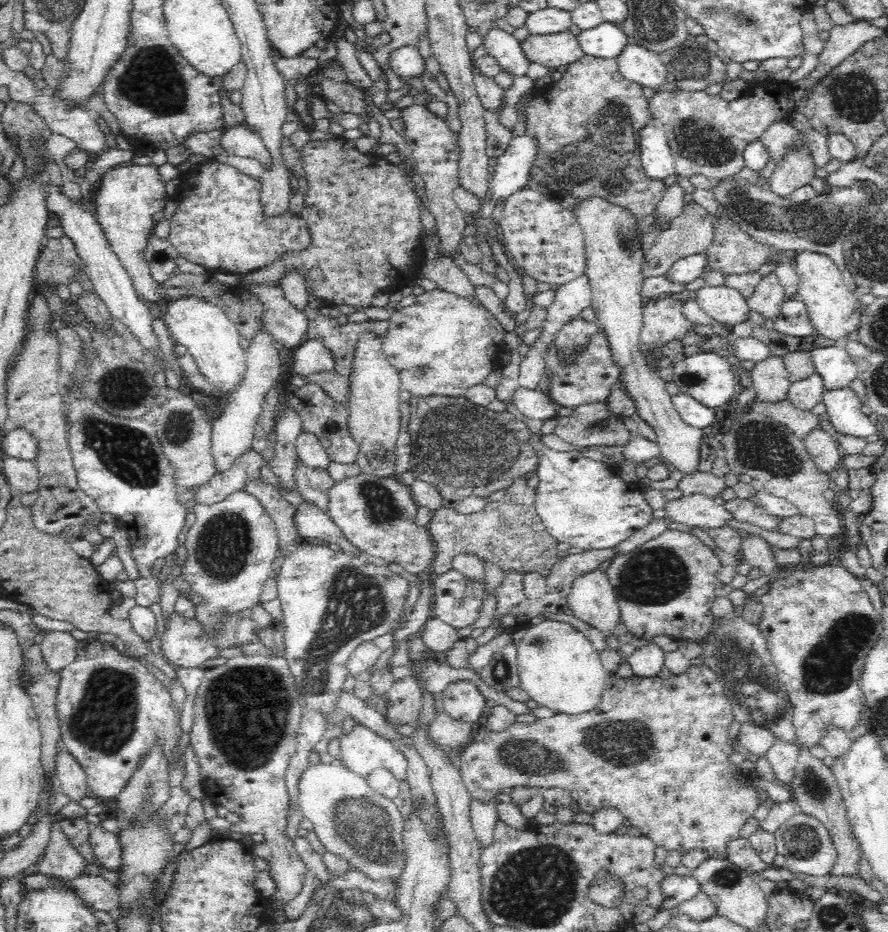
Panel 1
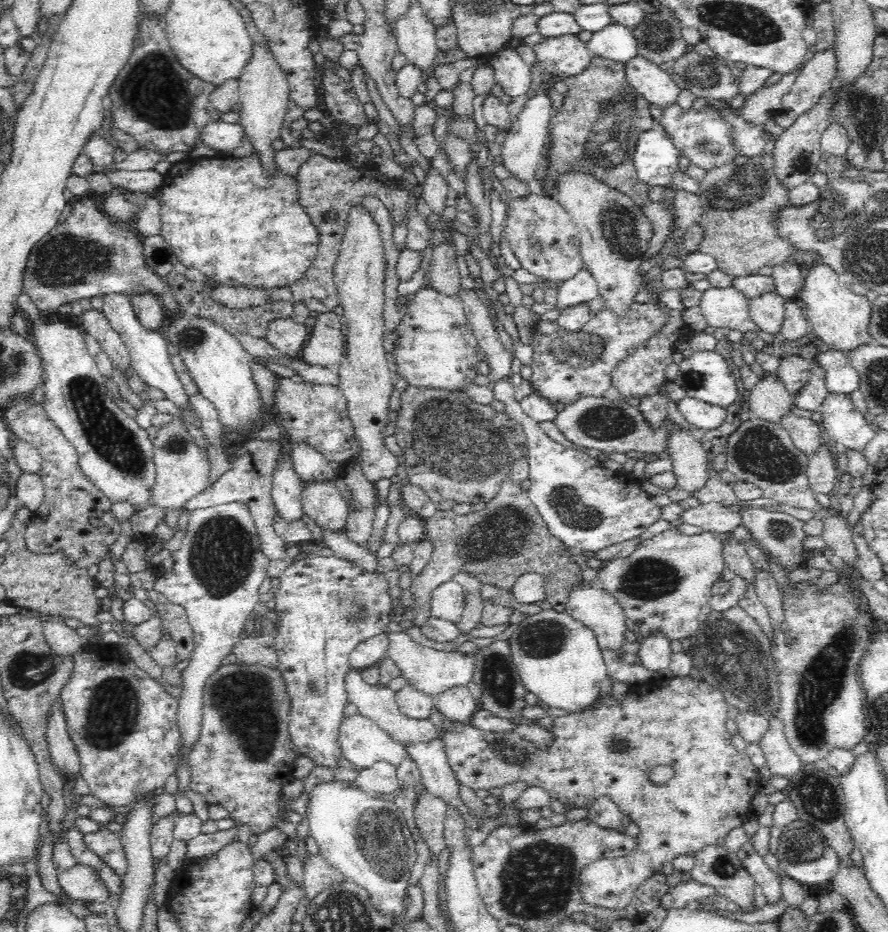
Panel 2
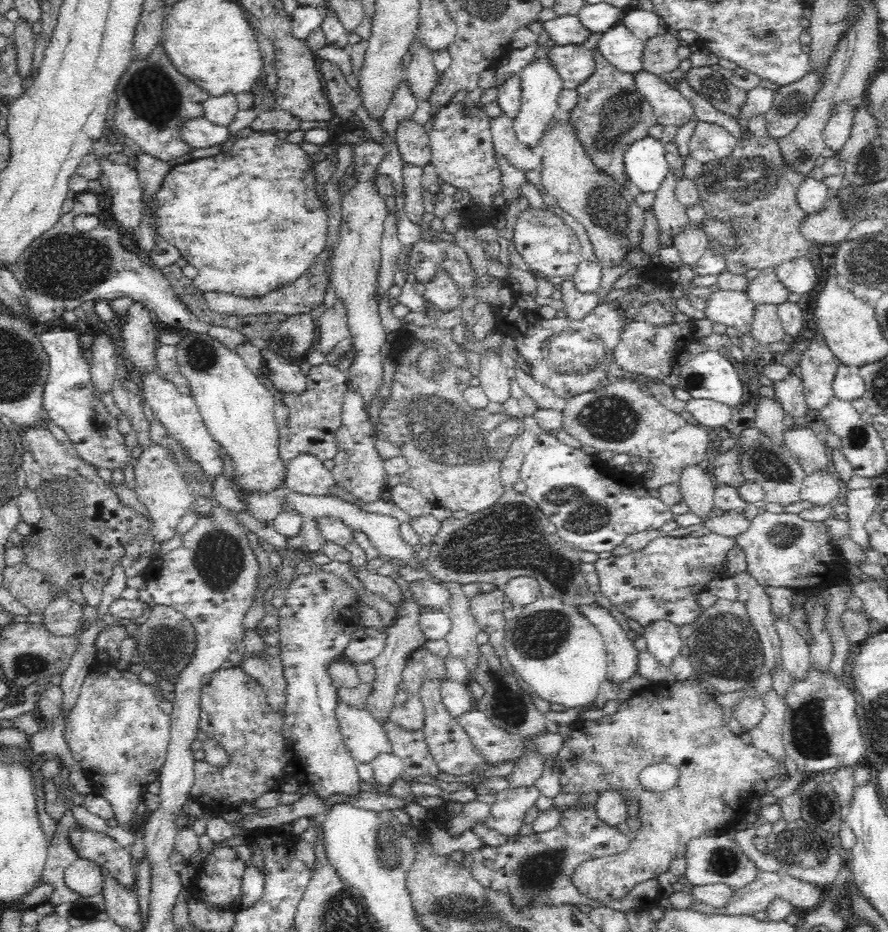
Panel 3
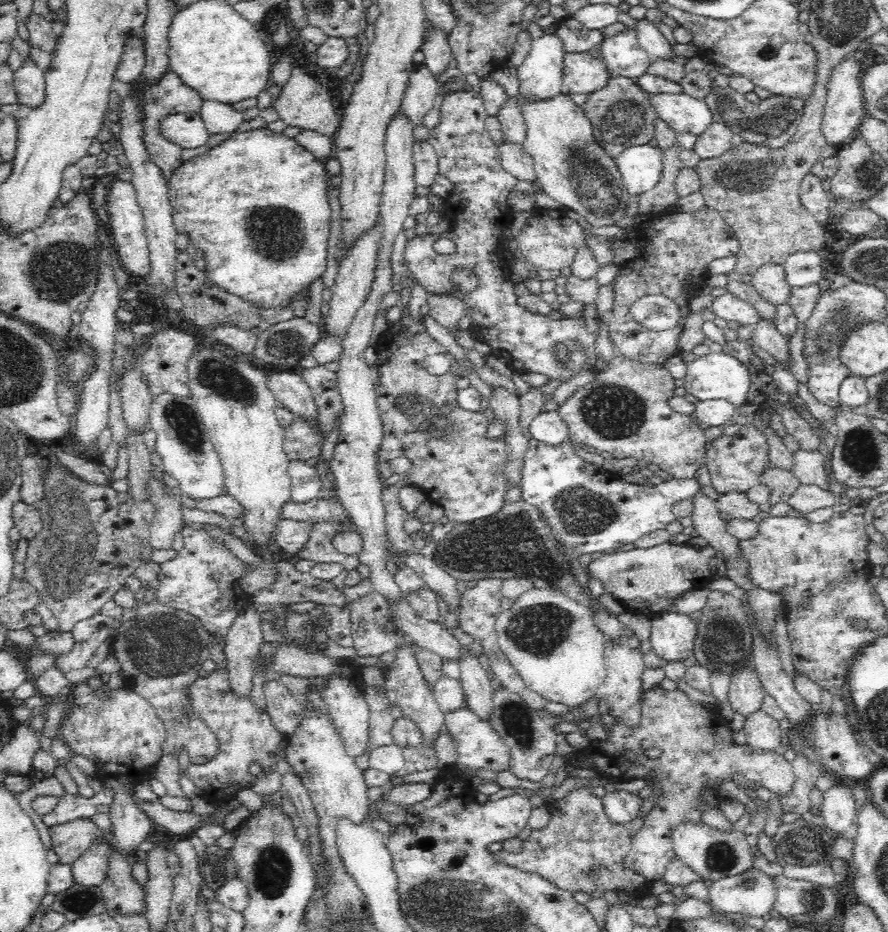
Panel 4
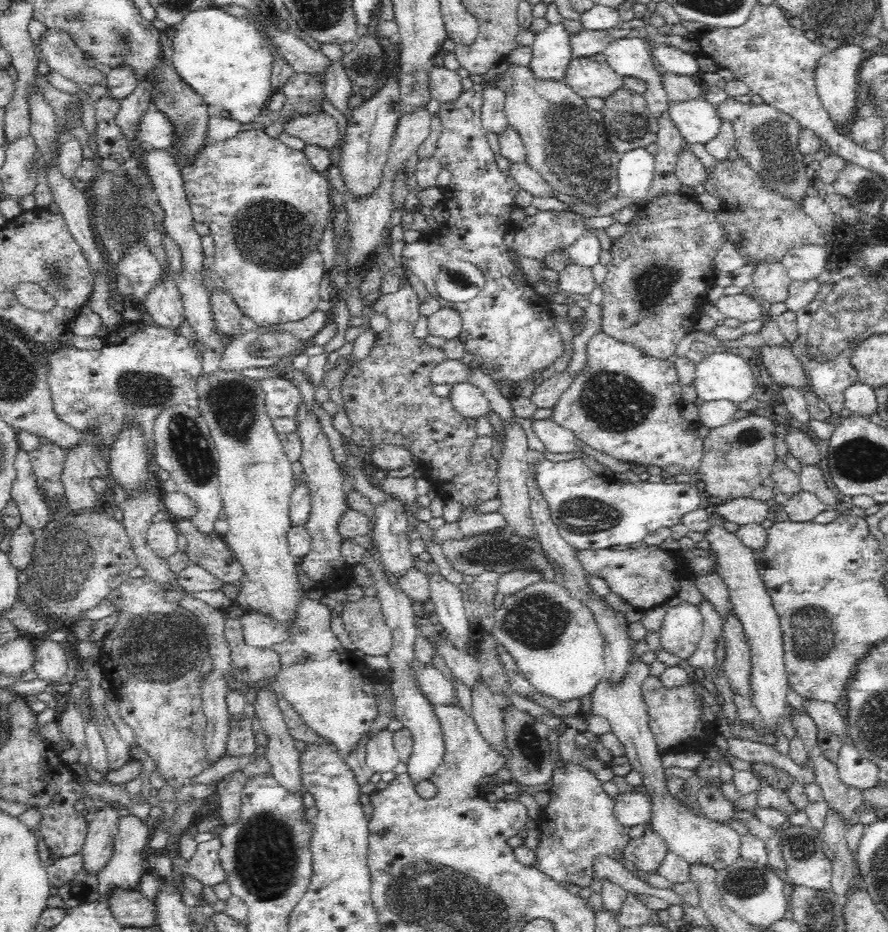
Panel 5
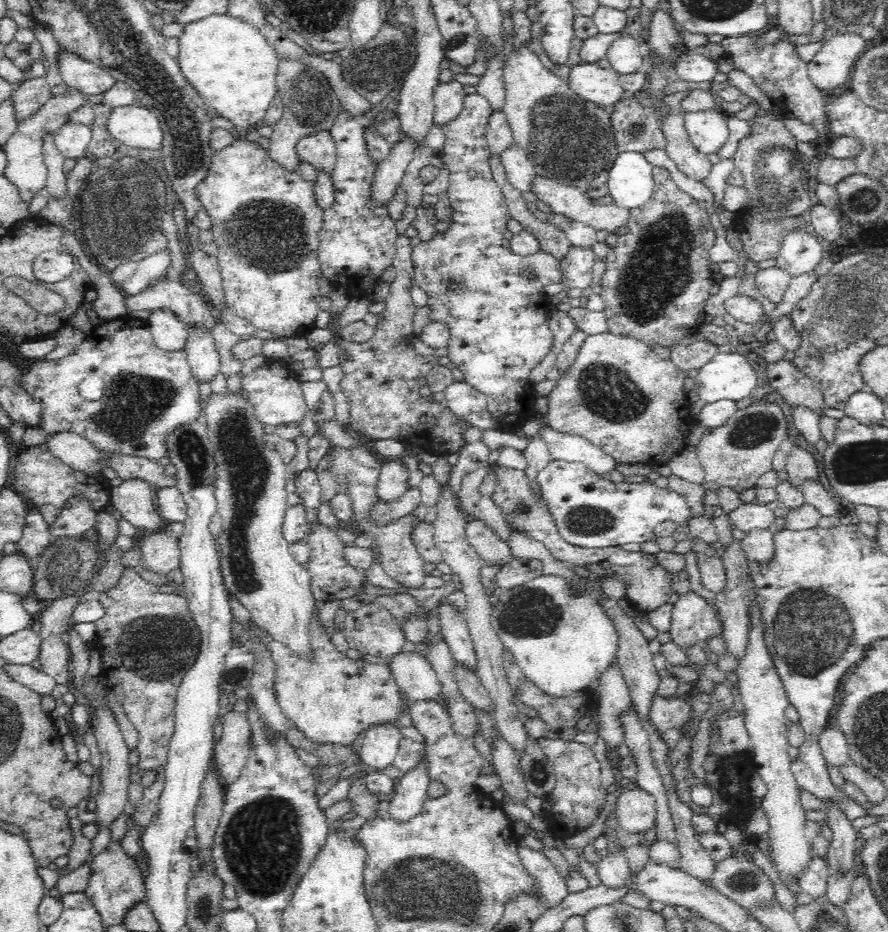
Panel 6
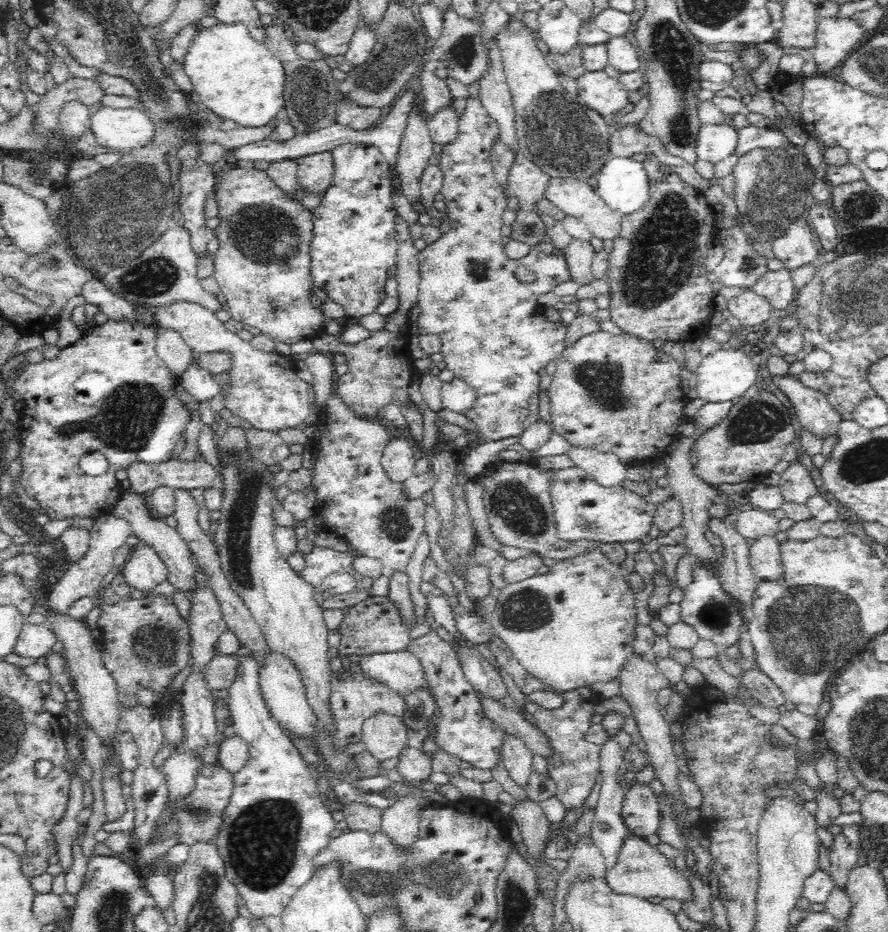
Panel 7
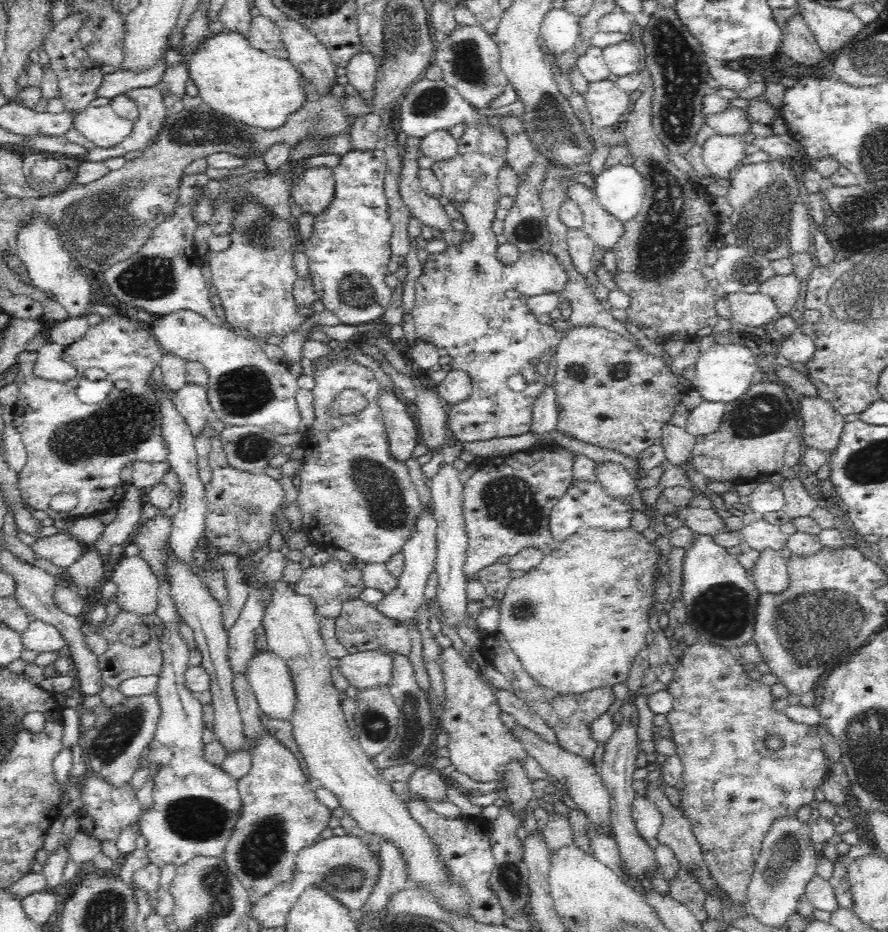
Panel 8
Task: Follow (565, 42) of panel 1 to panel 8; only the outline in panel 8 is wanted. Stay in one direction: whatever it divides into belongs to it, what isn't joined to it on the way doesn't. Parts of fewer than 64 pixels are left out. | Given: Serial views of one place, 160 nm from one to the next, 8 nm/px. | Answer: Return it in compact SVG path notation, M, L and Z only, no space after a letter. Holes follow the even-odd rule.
M610 79L589 85L584 98L596 129L616 125L619 122L620 116L630 104L629 95L618 87L617 82Z

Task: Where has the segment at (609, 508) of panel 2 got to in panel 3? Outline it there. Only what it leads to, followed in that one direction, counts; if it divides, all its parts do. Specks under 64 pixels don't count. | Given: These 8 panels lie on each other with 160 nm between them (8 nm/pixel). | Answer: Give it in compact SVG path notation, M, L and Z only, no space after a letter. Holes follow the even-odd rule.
M540 433L535 445L528 451L521 469L519 480L526 483L525 493L537 504L538 509L556 526L559 536L574 546L580 553L610 552L621 546L630 534L644 530L659 530L665 522L673 519L671 508L659 498L648 493L649 484L634 473L616 471L599 456L590 455L580 448L563 444L554 435Z

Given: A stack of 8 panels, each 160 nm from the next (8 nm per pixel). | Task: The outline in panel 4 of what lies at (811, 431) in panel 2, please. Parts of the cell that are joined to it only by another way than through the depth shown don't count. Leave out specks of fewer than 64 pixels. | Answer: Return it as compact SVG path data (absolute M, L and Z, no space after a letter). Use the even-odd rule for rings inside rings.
M799 448L793 452L793 465L793 473L798 477L800 485L814 484L822 490L828 490L828 480L824 471L824 456L819 450L806 452Z

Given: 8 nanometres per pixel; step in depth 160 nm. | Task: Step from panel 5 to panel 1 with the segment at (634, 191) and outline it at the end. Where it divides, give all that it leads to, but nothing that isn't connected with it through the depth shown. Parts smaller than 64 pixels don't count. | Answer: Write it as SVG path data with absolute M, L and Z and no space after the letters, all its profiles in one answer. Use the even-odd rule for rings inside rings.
M648 124L642 129L639 134L639 158L643 173L651 181L664 181L667 176L675 174L675 161L673 158L672 149L670 148L668 137L665 135L663 129L658 128L652 124Z

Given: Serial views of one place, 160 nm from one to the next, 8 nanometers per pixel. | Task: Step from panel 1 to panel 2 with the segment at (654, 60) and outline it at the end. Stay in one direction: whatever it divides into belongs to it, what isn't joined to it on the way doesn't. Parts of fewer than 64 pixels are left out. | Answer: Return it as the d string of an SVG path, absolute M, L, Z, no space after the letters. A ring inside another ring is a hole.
M639 54L625 68L628 84L649 104L661 111L678 105L681 90L665 67L658 67Z

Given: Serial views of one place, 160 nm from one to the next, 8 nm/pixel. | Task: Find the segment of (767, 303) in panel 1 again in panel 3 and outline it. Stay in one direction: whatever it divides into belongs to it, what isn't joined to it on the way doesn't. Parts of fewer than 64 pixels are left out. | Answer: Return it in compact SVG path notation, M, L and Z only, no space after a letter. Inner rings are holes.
M770 304L757 306L749 333L762 346L788 340L778 317L778 306Z

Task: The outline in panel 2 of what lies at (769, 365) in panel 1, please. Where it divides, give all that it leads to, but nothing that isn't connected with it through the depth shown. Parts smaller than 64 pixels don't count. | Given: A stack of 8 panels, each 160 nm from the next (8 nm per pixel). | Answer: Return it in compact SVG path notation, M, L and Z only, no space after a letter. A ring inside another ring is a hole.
M765 374L751 390L749 405L755 418L778 424L794 404L788 391L776 380L775 375Z

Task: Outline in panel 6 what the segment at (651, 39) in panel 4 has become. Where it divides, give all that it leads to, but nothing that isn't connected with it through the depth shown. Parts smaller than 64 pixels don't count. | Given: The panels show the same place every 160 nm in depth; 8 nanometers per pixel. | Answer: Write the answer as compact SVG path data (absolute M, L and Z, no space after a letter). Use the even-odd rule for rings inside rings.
M690 52L677 63L674 68L674 78L686 80L688 83L708 82L711 84L718 76L718 67L716 61L702 54Z

